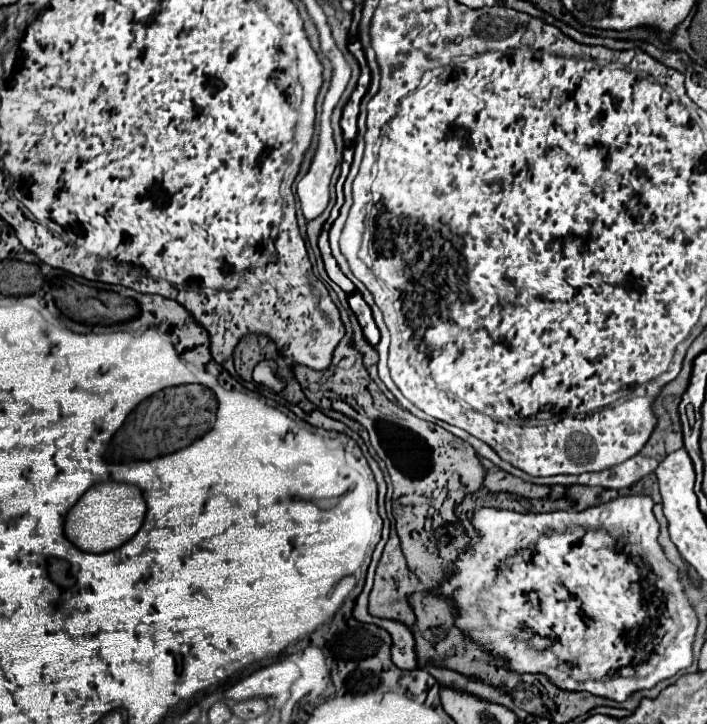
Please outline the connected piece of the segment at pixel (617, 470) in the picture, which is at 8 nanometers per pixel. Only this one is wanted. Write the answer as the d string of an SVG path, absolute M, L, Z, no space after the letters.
M634 455L632 459L624 461L622 465L610 467L606 471L600 473L582 473L582 475L554 475L552 477L552 485L554 483L562 483L562 485L574 485L574 483L584 483L584 485L602 485L606 489L624 489L634 485L636 481L640 481L642 477L646 477L648 473L656 471L658 461L652 457L642 457L642 455Z

